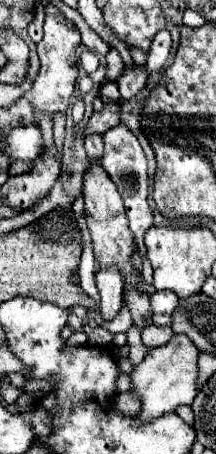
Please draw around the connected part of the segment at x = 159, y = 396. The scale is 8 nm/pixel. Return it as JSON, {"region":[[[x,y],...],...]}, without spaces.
{"region":[[[173,334],[173,338],[159,346],[151,348],[147,358],[135,366],[131,380],[133,380],[133,392],[143,400],[143,410],[139,414],[141,420],[153,420],[163,414],[173,412],[181,404],[191,404],[197,396],[197,358],[199,350],[187,336]]]}

